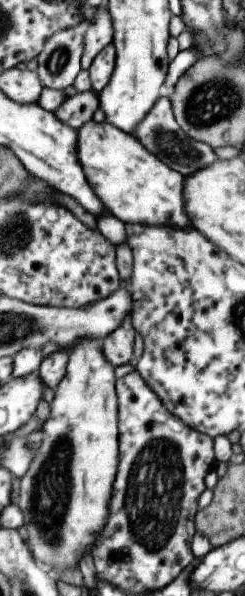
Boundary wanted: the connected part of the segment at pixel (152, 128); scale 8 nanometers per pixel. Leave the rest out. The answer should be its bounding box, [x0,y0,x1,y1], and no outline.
[133,96,217,177]

